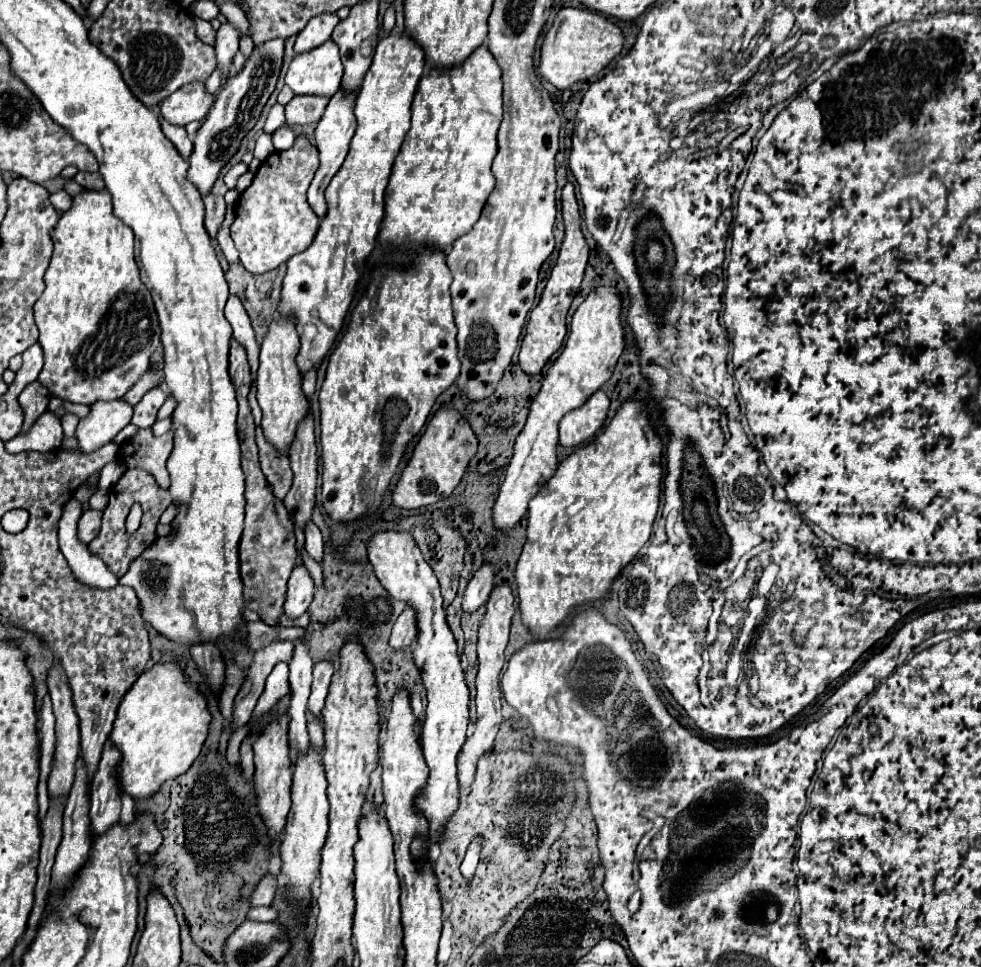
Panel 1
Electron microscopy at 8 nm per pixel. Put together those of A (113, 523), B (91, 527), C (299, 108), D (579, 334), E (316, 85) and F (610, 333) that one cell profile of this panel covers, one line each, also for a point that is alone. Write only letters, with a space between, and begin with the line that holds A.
A
B
C
D F
E

